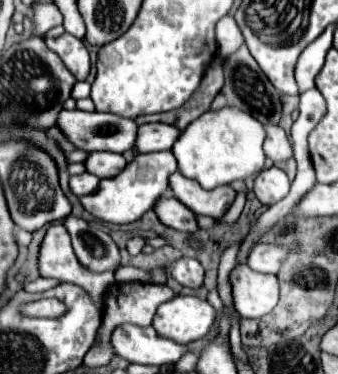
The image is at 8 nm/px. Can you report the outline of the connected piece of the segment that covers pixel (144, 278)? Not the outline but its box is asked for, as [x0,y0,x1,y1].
[115,267,151,283]

